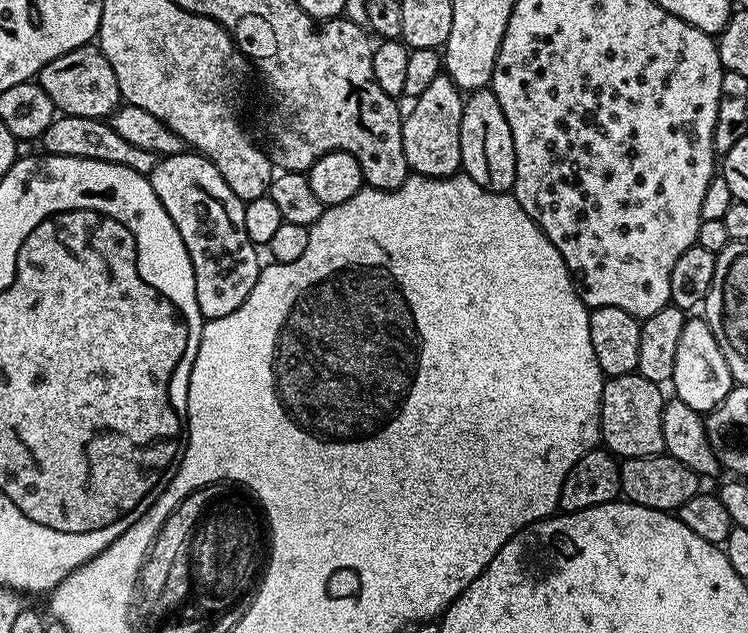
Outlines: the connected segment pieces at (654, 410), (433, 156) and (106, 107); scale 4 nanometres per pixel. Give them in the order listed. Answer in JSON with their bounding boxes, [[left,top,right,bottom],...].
[[600,372,666,458],[402,74,465,178],[38,44,122,118]]

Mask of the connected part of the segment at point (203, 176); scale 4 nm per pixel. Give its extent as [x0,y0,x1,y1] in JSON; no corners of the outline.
[150,150,262,320]

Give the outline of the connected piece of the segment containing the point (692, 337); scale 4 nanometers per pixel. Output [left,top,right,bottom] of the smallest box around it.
[670,318,732,414]

